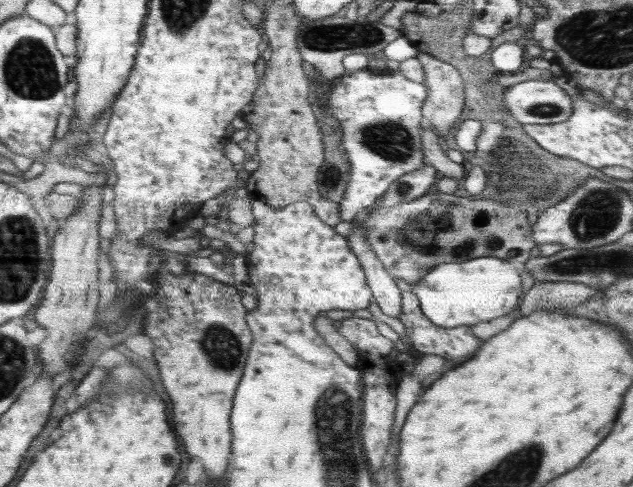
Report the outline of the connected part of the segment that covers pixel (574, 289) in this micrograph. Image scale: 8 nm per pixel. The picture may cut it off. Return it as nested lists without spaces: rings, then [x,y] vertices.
[[[536,280],[528,292],[521,296],[517,305],[518,315],[528,317],[536,311],[576,307],[592,297],[602,297],[602,291],[584,283]]]

